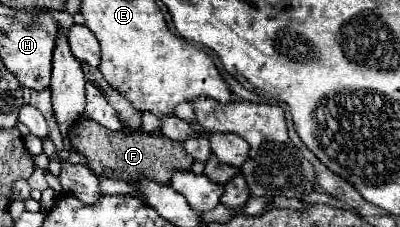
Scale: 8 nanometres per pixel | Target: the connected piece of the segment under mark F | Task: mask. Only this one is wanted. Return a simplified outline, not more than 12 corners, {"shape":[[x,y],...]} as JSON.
{"shape":[[86,118],[70,140],[96,176],[170,184],[182,144]]}

